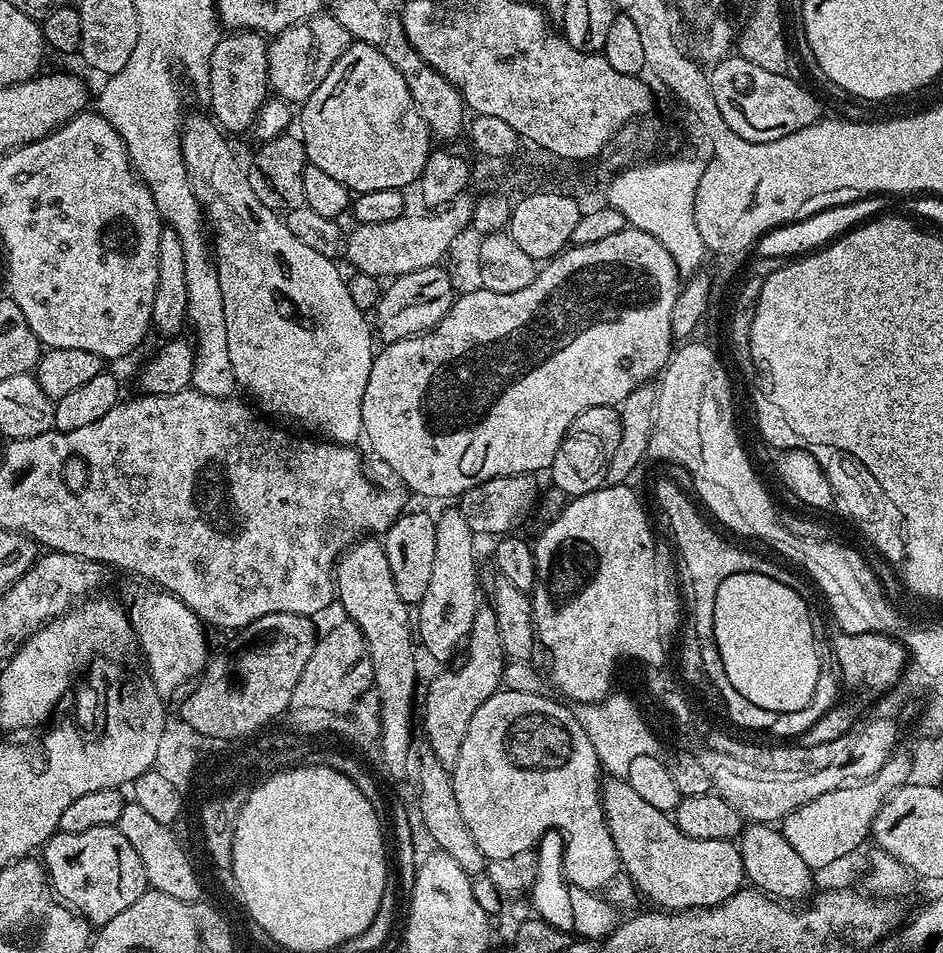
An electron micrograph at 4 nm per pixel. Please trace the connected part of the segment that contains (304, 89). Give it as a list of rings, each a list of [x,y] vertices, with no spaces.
[[[334,14],[311,16],[310,19],[303,20],[300,24],[282,30],[277,36],[271,37],[268,45],[269,89],[279,99],[287,100],[289,105],[303,106],[310,98],[310,94],[314,94],[314,90],[318,90],[318,86],[322,86],[322,78],[326,78],[326,74],[330,74],[330,66],[334,66],[334,62],[338,62],[338,58],[342,58],[342,54],[352,43],[354,43],[352,35],[348,33],[346,26],[342,26],[342,22],[338,22],[338,18]]]

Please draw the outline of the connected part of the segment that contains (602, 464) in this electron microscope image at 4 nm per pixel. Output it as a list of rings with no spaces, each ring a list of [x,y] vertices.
[[[594,406],[582,410],[582,414],[570,422],[554,454],[550,475],[557,490],[565,492],[565,497],[575,498],[605,487],[606,470],[610,466],[610,458],[614,458],[614,450],[618,450],[618,438],[622,438],[622,426],[620,413],[615,407]]]

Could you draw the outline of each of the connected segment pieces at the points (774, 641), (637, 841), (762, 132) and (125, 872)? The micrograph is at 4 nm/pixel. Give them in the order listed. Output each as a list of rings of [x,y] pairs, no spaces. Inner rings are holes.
[[[739,572],[738,574],[730,574],[730,578],[726,578],[726,582],[722,582],[722,586],[718,589],[718,598],[714,603],[714,638],[720,651],[722,666],[726,666],[726,678],[730,678],[730,686],[734,686],[734,690],[738,690],[738,694],[742,694],[742,698],[754,702],[754,706],[758,706],[766,714],[794,713],[802,710],[810,702],[814,688],[818,683],[819,658],[817,651],[814,650],[814,632],[811,630],[813,613],[810,609],[808,610],[807,602],[796,592],[798,591],[795,587],[782,582],[774,582],[764,572],[762,574]]]
[[[608,778],[603,781],[602,795],[600,797],[602,806],[604,807],[604,817],[606,818],[606,826],[610,830],[610,838],[614,838],[614,846],[618,850],[618,858],[620,859],[621,869],[626,873],[627,879],[631,880],[636,886],[637,893],[641,897],[649,896],[653,900],[655,907],[660,910],[670,912],[687,912],[690,908],[713,908],[722,902],[726,902],[728,898],[739,892],[745,883],[746,877],[744,867],[742,866],[742,858],[740,857],[739,847],[730,840],[703,840],[702,838],[690,838],[686,834],[682,834],[678,830],[675,819],[669,813],[662,810],[654,810],[654,806],[650,806],[650,802],[646,802],[638,793],[635,792],[634,786],[630,786],[627,779]]]
[[[738,54],[725,55],[713,64],[716,65],[710,68],[710,77],[724,119],[723,127],[734,130],[736,136],[746,138],[751,144],[774,142],[774,138],[794,134],[794,130],[802,130],[802,126],[821,119],[819,98],[798,81],[791,80],[791,75],[770,74],[770,70],[762,70],[762,66],[754,66],[754,62],[746,62]]]
[[[94,826],[94,830],[81,832],[57,831],[43,846],[42,863],[44,871],[48,873],[52,891],[67,907],[75,910],[93,926],[110,922],[110,918],[122,914],[122,910],[128,909],[133,902],[138,902],[138,898],[142,898],[142,894],[149,891],[142,858],[138,858],[134,846],[130,846],[130,841],[114,826]]]

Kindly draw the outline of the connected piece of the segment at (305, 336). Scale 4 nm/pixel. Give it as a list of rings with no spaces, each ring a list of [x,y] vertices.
[[[196,112],[193,116],[185,115],[183,117],[180,126],[180,149],[182,150],[182,158],[184,159],[184,165],[186,166],[186,174],[190,178],[190,186],[194,190],[194,198],[198,198],[200,209],[204,211],[207,227],[214,237],[214,255],[216,257],[216,269],[218,270],[218,286],[222,286],[222,310],[224,311],[224,317],[226,318],[226,350],[230,350],[230,366],[234,366],[234,378],[236,379],[237,385],[239,385],[241,389],[245,388],[245,390],[248,391],[266,411],[273,412],[276,416],[285,416],[286,419],[293,420],[294,423],[301,424],[304,428],[309,428],[309,430],[304,429],[309,433],[315,434],[317,437],[323,438],[333,444],[355,445],[357,443],[355,440],[358,438],[361,439],[364,430],[364,427],[362,426],[362,394],[366,394],[366,381],[370,379],[370,366],[372,365],[372,357],[374,355],[374,347],[372,348],[372,336],[374,340],[374,332],[370,327],[369,317],[361,308],[354,306],[353,300],[350,299],[350,290],[348,289],[345,273],[340,273],[339,266],[335,264],[337,261],[333,259],[333,257],[323,256],[322,253],[317,252],[313,247],[306,246],[297,235],[293,235],[293,231],[289,229],[283,215],[277,214],[272,208],[262,206],[261,200],[258,199],[258,194],[254,194],[254,190],[250,187],[247,167],[245,167],[243,163],[240,165],[240,160],[232,153],[232,148],[228,145],[227,139],[229,140],[229,137],[225,135],[220,125],[212,119],[211,115],[204,113],[203,116],[202,113]]]

